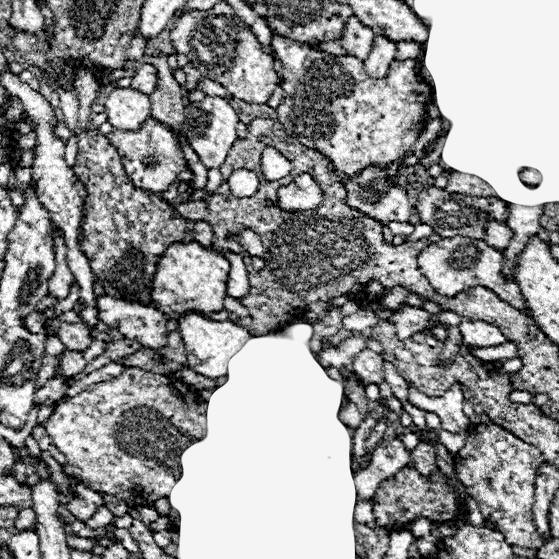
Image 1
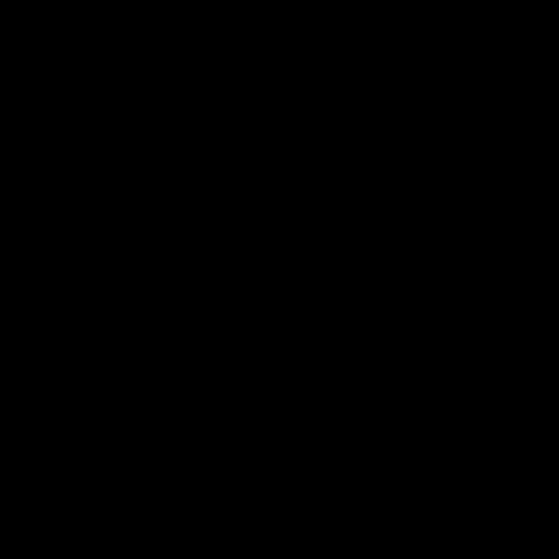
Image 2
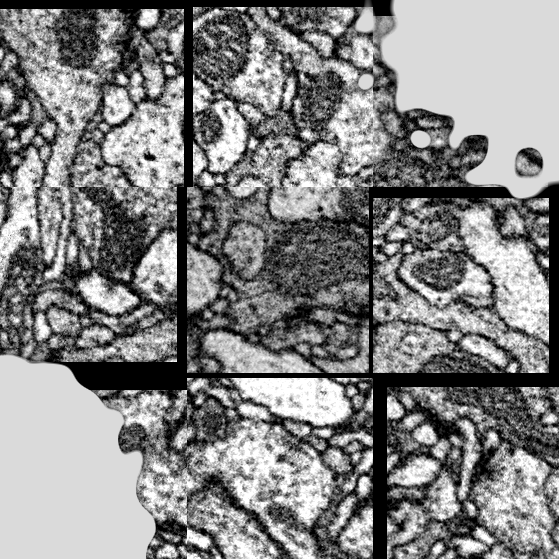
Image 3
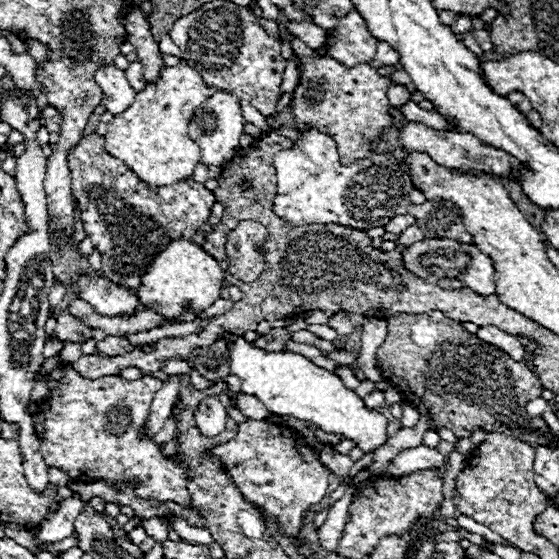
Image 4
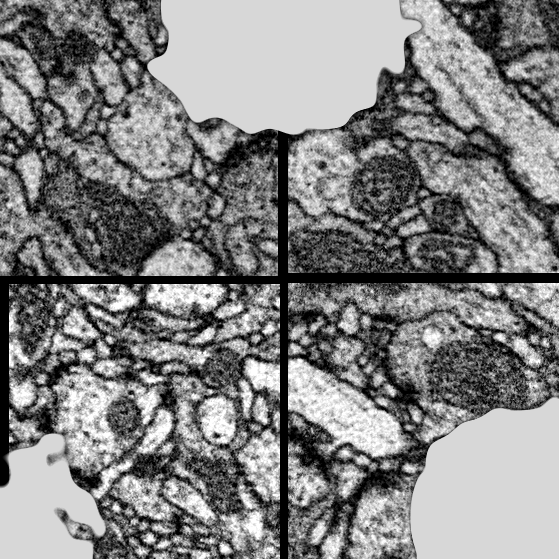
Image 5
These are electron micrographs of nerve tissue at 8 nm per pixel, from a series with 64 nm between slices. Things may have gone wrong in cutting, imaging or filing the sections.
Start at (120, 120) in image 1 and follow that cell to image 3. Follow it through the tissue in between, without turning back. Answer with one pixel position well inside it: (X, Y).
(117, 108)

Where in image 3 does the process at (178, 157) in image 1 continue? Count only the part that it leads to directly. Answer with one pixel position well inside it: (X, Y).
(150, 150)

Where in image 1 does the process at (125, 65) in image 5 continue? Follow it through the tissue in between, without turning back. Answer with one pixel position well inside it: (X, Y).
(146, 80)

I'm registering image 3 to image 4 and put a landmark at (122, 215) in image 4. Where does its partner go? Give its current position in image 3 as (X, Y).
(112, 204)

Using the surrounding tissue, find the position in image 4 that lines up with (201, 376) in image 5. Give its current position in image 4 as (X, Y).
(192, 372)

